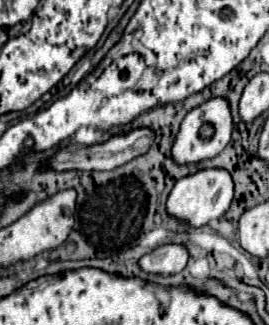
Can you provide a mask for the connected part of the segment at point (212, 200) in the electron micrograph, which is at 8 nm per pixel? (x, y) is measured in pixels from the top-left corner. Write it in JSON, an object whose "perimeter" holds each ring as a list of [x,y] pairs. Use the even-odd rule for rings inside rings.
{"perimeter":[[[201,170],[193,176],[185,176],[183,180],[179,180],[173,186],[173,190],[167,198],[165,210],[175,220],[179,220],[187,226],[193,226],[193,228],[201,228],[201,226],[207,226],[211,220],[221,218],[227,212],[227,208],[231,206],[231,200],[233,200],[231,174],[223,172],[223,170]]]}

